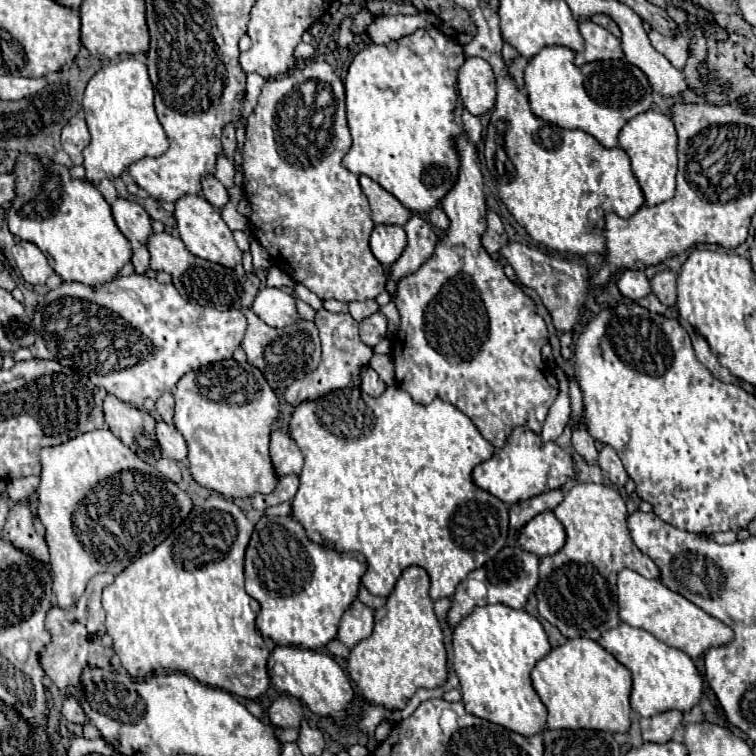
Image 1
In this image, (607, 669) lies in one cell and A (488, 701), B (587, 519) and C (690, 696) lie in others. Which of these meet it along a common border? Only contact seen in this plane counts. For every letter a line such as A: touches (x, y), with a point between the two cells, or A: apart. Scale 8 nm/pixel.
A: touches (536, 691)
B: touches (583, 637)
C: touches (624, 666)

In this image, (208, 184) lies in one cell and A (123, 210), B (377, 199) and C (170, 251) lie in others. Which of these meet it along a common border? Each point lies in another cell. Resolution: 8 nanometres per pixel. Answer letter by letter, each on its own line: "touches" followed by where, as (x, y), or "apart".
A: apart
B: apart
C: apart

